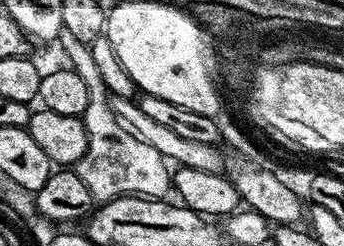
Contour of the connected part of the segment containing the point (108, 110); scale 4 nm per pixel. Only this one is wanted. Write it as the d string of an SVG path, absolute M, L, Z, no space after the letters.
M68 31L59 34L57 43L58 46L63 46L64 53L71 58L70 70L75 71L89 89L89 105L85 105L85 113L81 116L89 145L81 161L74 164L73 169L77 177L85 181L85 189L89 189L92 200L99 205L120 199L122 195L141 195L149 199L166 200L173 187L173 175L168 162L161 153L157 153L157 149L153 149L153 145L145 145L141 137L134 135L115 116L111 99L105 89L105 81L101 81L101 72L93 61L90 46L77 41L77 37L73 37L73 33Z

